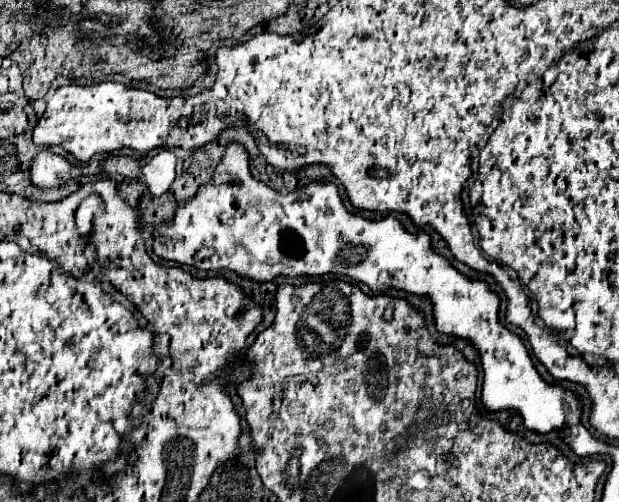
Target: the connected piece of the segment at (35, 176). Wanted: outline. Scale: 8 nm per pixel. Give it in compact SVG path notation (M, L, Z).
M41 152L31 160L29 166L29 178L33 186L39 188L51 188L51 186L61 186L63 182L69 180L69 172L71 172L71 164L53 154L53 152Z

